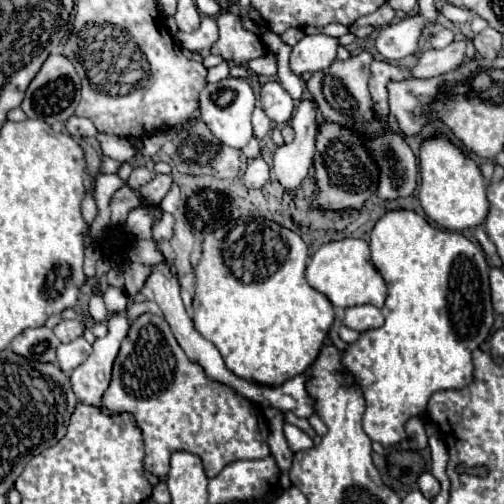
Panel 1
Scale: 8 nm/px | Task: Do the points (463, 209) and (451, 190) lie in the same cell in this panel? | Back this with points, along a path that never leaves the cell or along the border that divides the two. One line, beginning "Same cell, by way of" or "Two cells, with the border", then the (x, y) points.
Same cell, by way of (462, 198)

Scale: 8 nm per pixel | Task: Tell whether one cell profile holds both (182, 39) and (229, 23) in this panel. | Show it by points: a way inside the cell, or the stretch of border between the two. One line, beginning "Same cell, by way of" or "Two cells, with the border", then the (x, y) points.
Two cells, with the border (210, 49), (212, 48), (212, 45), (218, 40), (219, 37), (216, 17)

